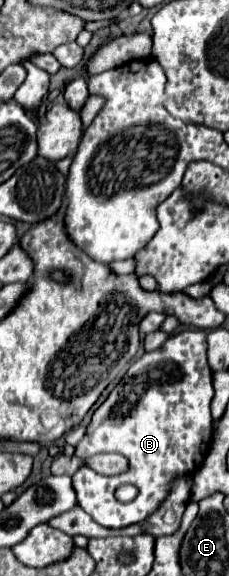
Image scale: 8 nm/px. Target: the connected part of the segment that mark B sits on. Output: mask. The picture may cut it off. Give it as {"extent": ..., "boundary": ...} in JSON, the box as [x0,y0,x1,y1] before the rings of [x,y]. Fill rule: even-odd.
{"extent":[73,329,213,529],"boundary":[[[183,329],[169,335],[169,339],[163,343],[161,349],[143,353],[143,357],[137,359],[123,377],[127,389],[113,389],[105,399],[105,403],[93,413],[87,433],[79,441],[75,455],[79,459],[87,459],[97,453],[119,453],[129,461],[127,471],[119,475],[105,477],[91,471],[89,467],[83,467],[73,475],[73,487],[77,491],[79,505],[99,525],[109,529],[123,529],[127,525],[145,521],[147,515],[159,509],[159,503],[165,501],[167,493],[171,493],[171,485],[177,477],[193,475],[195,469],[199,469],[213,435],[213,419],[209,409],[213,399],[211,375],[213,371],[207,365],[207,333],[201,329]],[[123,483],[133,483],[139,489],[139,495],[129,503],[121,503],[115,499],[115,489]]]}

